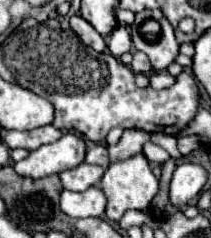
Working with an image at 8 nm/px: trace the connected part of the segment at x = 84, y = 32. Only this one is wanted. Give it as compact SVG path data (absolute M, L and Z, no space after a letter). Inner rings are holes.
M71 16L71 30L81 38L83 44L91 46L93 50L97 52L103 52L105 50L105 40L103 36L81 16Z

